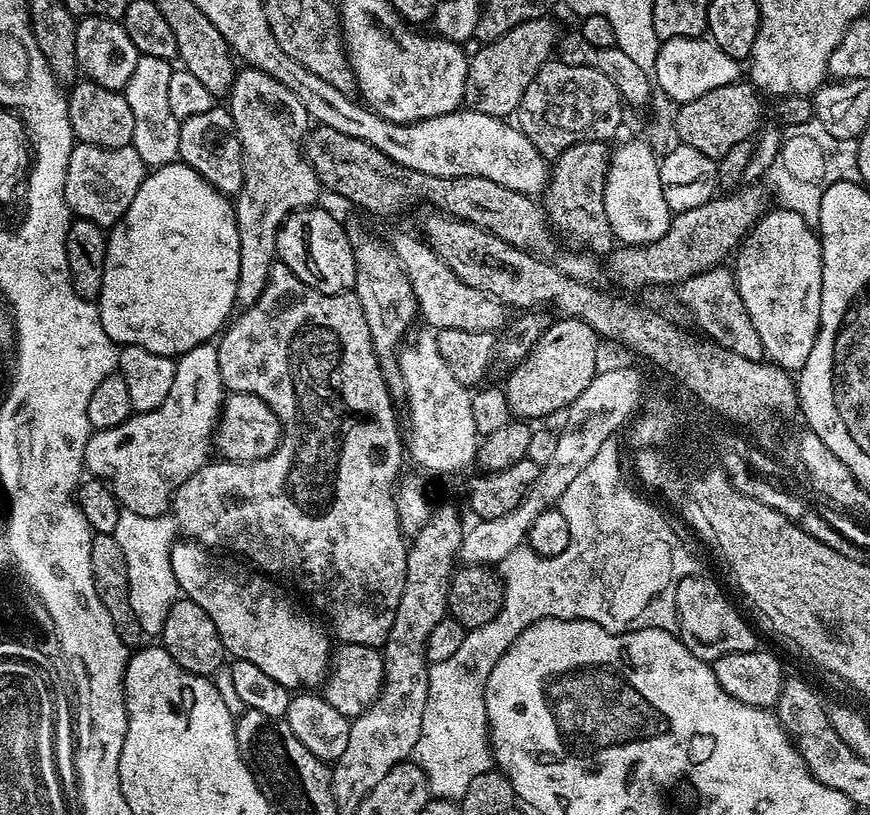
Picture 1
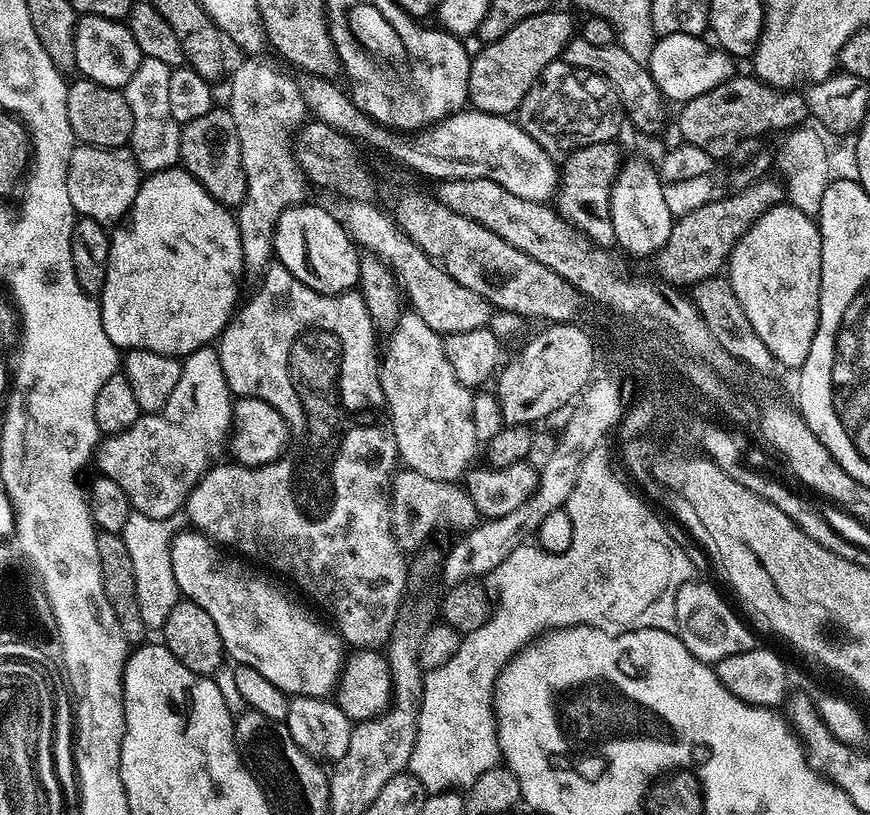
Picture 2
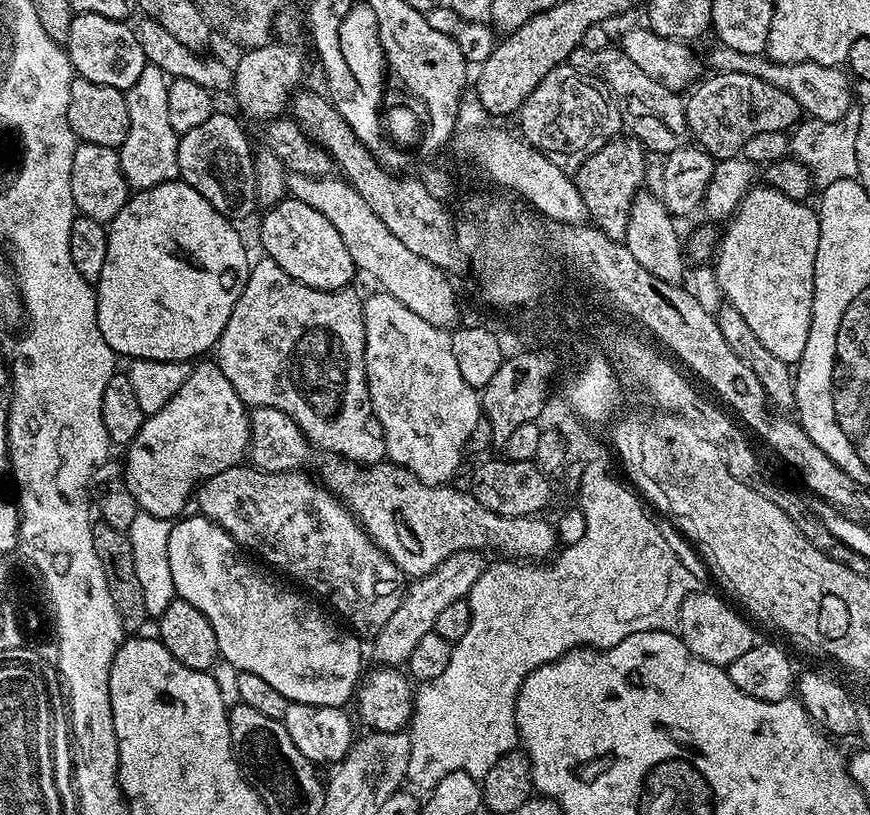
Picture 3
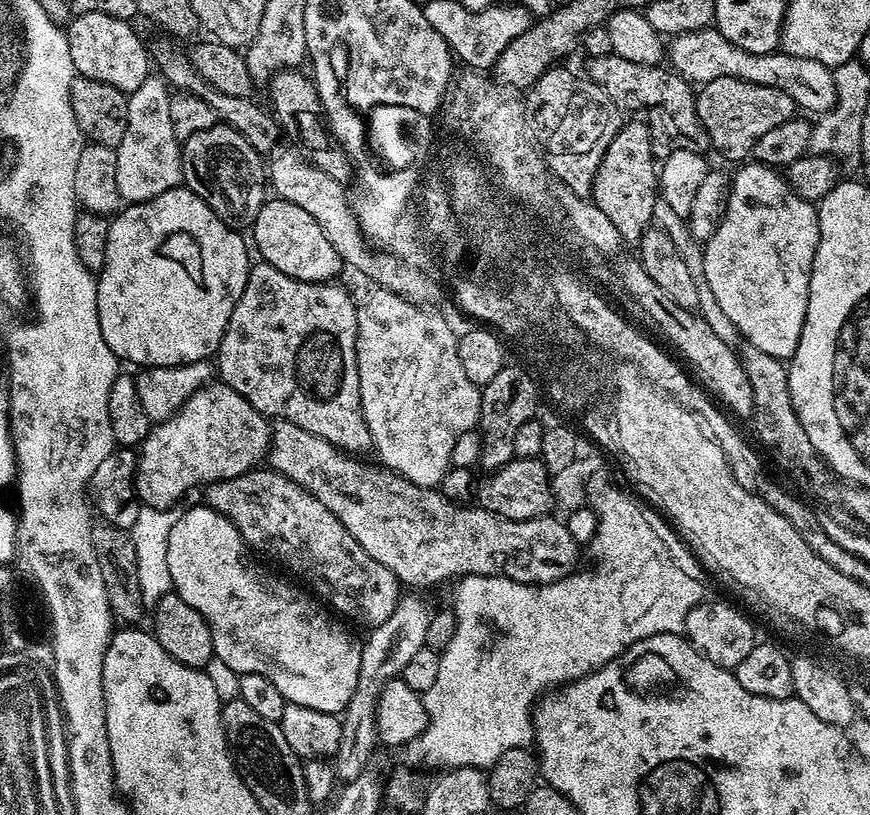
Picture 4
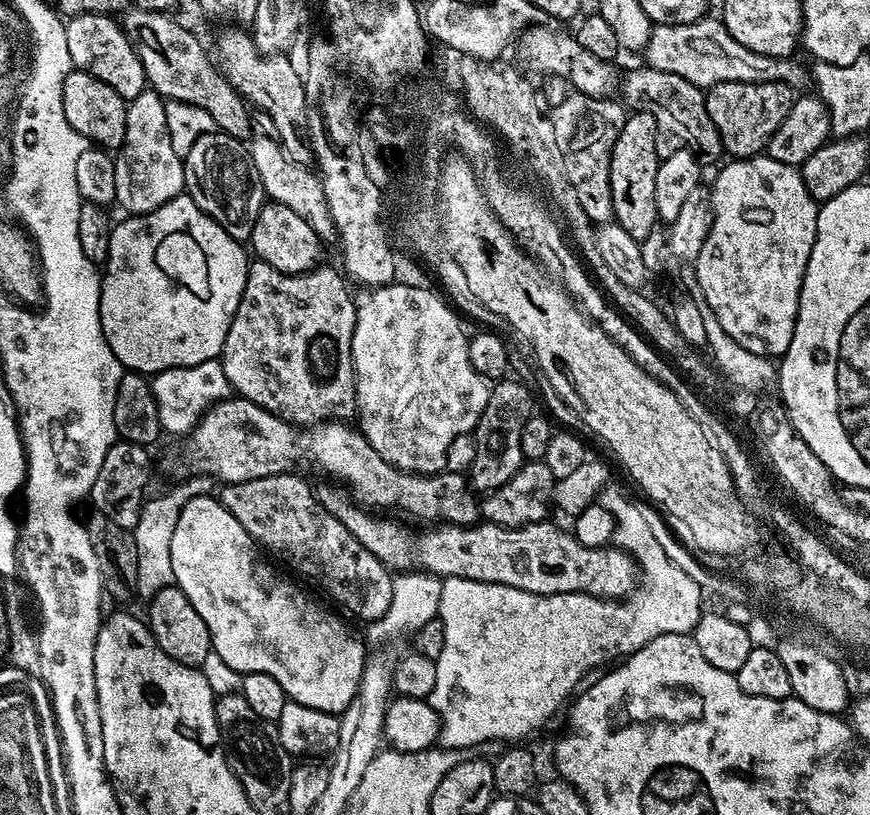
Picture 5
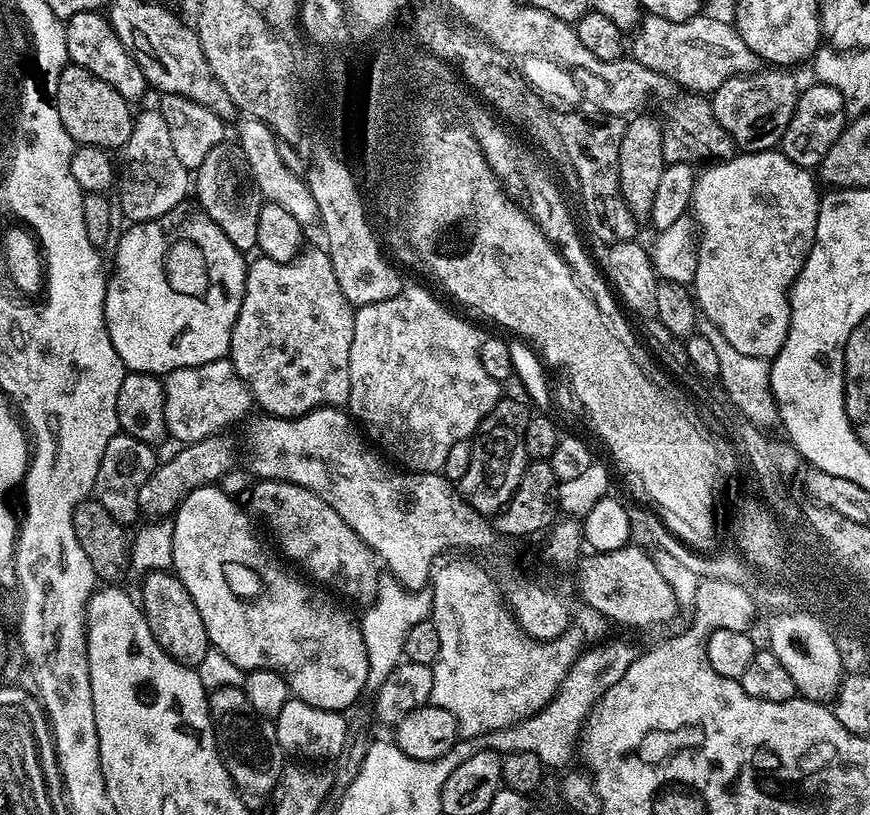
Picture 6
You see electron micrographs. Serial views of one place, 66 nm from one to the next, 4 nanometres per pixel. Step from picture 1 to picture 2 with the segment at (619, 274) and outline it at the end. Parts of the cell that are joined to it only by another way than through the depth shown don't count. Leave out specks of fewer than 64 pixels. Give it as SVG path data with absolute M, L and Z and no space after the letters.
M767 174L756 183L740 191L733 191L732 196L724 196L721 200L713 198L698 206L698 210L690 210L690 214L679 217L672 225L670 238L666 238L658 253L659 279L666 284L695 286L717 275L727 265L729 254L742 234L750 230L753 222L771 208L785 203L786 184L781 177L773 176Z

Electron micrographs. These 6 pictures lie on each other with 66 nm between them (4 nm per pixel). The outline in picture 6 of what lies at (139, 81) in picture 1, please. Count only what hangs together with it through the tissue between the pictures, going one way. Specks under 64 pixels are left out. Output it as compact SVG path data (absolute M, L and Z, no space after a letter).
M158 110L135 113L130 138L121 149L122 162L118 164L116 204L129 219L129 223L140 223L160 217L179 207L192 188L191 171L182 165L174 146L170 142L170 130L166 130L166 118Z

